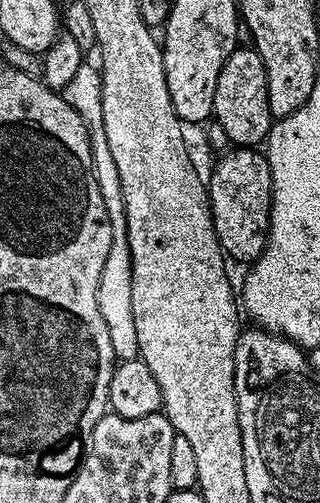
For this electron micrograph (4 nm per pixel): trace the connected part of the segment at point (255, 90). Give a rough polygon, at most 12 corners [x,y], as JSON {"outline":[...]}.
{"outline":[[252,47],[226,57],[212,114],[229,144],[267,140],[266,65]]}

